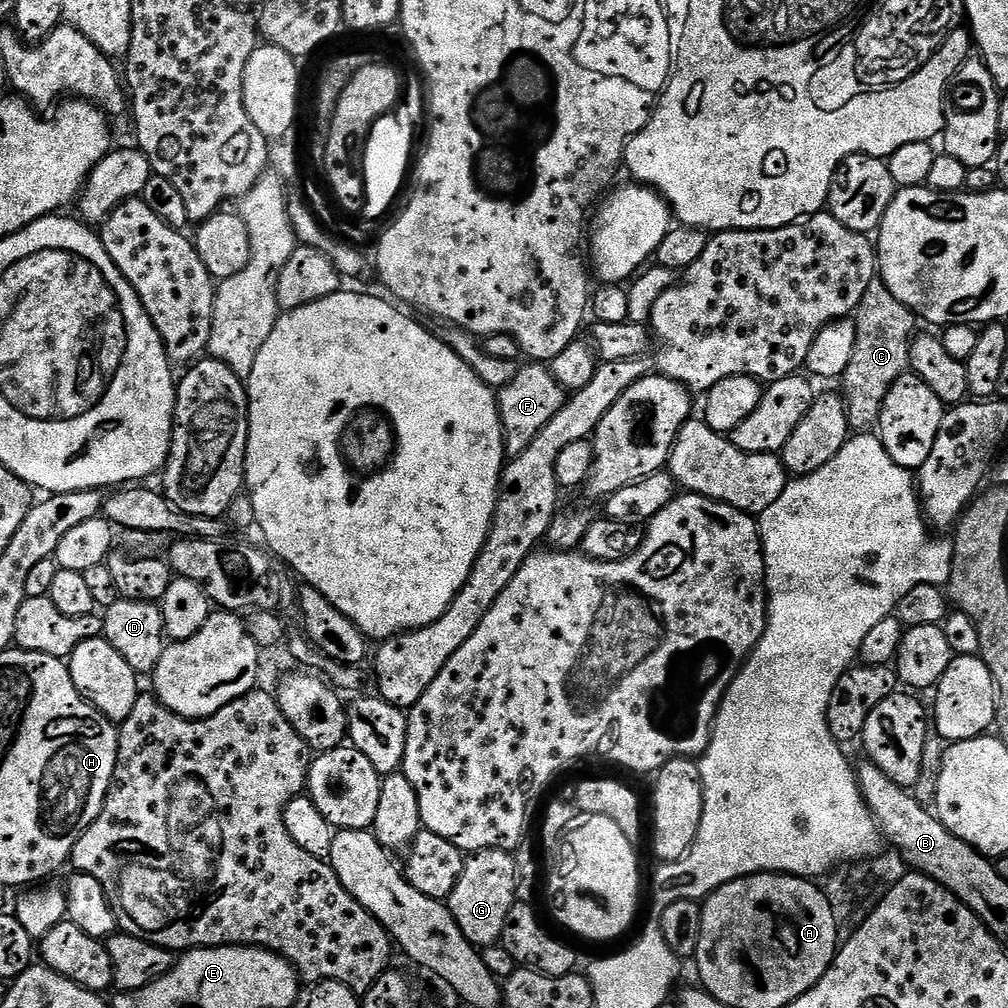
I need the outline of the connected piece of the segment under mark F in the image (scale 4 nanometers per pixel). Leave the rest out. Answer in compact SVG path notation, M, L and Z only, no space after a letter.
M528 362L520 367L514 382L499 389L498 403L500 421L504 427L504 451L509 457L522 454L534 438L538 438L538 430L562 410L566 393L562 385L554 378L551 367L544 362Z

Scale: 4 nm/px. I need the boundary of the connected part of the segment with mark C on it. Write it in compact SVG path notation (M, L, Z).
M877 278L866 286L866 294L862 294L862 302L858 302L854 319L854 354L842 377L842 395L848 411L849 429L872 430L880 423L882 402L886 402L890 386L894 386L896 379L909 371L908 359L912 341L918 332L918 317L905 304L898 302L883 280Z

